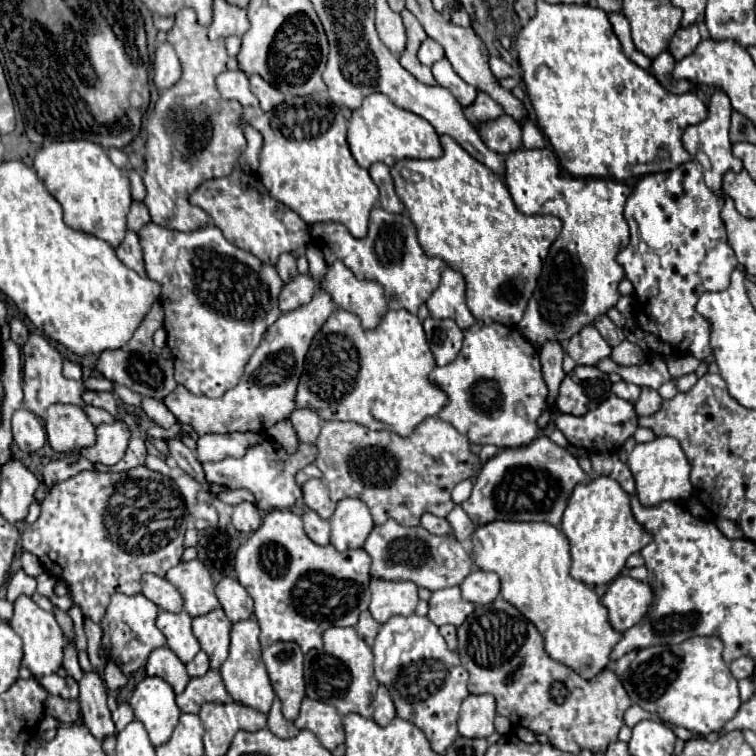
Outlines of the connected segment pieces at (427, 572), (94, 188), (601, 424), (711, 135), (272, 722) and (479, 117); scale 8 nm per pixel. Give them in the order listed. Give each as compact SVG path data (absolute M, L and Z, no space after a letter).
M393 519L385 521L383 525L375 525L363 549L369 553L373 561L371 563L373 577L413 581L417 587L427 587L429 591L461 585L461 581L473 569L471 555L459 545L457 539L433 535L423 527L401 527Z
M57 141L35 155L35 171L47 191L61 203L63 219L71 229L91 233L117 247L127 233L131 187L127 175L115 167L107 151L91 141Z
M611 395L609 399L605 399L605 403L601 403L597 409L575 417L575 415L563 415L559 413L555 419L557 429L567 437L567 441L575 447L587 449L587 451L619 451L621 445L637 431L637 413L633 403L619 399L615 395Z
M717 89L709 101L709 115L705 121L701 121L699 125L689 125L683 133L683 145L689 153L697 153L697 151L703 151L709 161L711 161L711 171L705 171L705 183L711 191L719 193L721 191L721 179L723 179L723 173L727 169L733 169L733 171L741 171L743 169L743 163L741 159L737 159L733 153L731 153L731 141L729 141L729 117L731 117L731 103L729 103L729 97L725 91Z
M275 697L273 705L271 705L271 711L269 711L269 721L267 721L267 727L281 739L289 739L293 735L299 733L299 729L293 725L293 721L287 721L281 713L281 701Z
M479 91L479 93L477 93L477 99L475 99L471 105L463 107L463 113L465 113L467 121L469 121L473 127L479 127L479 125L485 123L485 121L493 121L493 119L501 117L501 115L503 115L503 109L501 109L501 105L497 105L487 93Z

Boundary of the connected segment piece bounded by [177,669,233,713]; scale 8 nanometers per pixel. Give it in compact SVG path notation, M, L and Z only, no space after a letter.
M209 669L201 677L193 677L185 691L177 695L177 705L183 713L199 713L201 705L213 701L213 703L231 703L231 695L227 693L223 679L217 669Z

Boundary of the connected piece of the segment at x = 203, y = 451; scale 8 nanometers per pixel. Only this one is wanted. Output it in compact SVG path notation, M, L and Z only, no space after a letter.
M227 433L227 435L203 435L197 441L197 459L221 461L225 457L243 457L245 451L253 445L259 445L267 439L265 433Z

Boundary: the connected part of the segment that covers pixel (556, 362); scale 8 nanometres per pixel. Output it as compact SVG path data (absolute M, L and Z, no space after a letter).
M543 343L539 349L539 359L541 359L541 371L543 379L547 383L549 395L547 395L547 405L551 411L555 411L555 399L559 393L559 385L565 377L561 363L563 363L563 347L559 343Z

